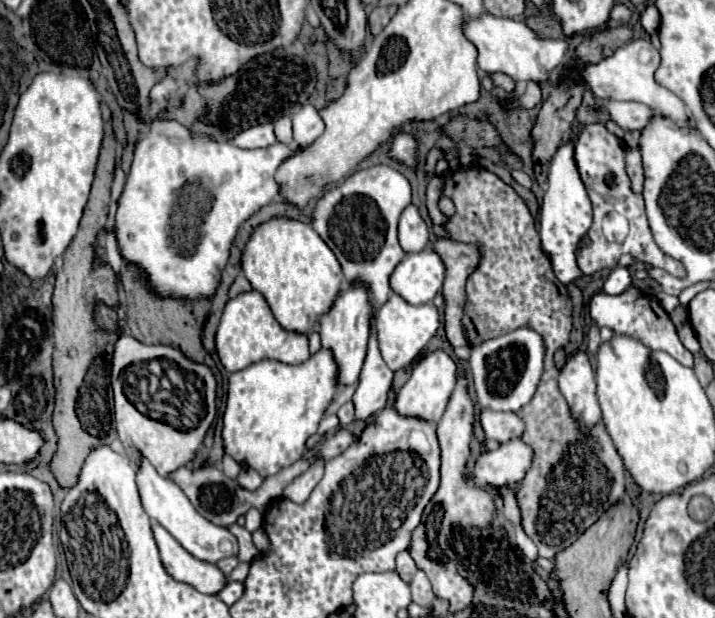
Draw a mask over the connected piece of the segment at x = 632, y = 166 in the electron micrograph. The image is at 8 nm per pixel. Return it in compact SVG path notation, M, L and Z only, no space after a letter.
M634 147L626 153L624 163L626 163L626 173L630 177L630 183L632 183L632 191L642 193L642 161L638 155L638 147Z

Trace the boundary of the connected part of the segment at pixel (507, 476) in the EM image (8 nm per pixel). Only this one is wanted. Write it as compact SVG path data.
M512 439L494 451L482 451L474 463L470 479L478 489L484 489L486 483L494 489L514 487L522 481L522 475L526 475L530 459L530 447L526 447L522 439Z

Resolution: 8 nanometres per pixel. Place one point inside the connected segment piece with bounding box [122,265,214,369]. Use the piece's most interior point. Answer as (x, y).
(151, 320)

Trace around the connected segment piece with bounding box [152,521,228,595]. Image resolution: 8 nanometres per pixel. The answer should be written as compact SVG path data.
M152 523L152 535L156 539L162 565L170 577L180 583L188 583L200 593L216 595L228 581L216 565L192 557L160 523Z

